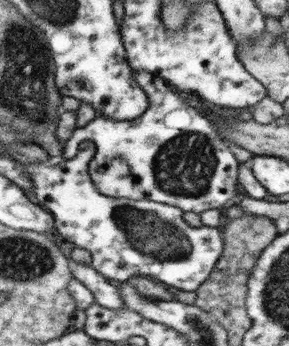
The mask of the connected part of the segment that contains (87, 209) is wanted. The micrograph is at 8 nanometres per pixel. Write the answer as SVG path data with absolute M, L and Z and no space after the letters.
M83 142L73 159L65 159L61 155L49 157L44 162L25 164L25 172L35 188L33 201L52 215L58 237L61 237L61 241L73 243L75 248L91 252L91 267L106 278L126 282L131 276L144 276L166 286L177 287L180 291L197 291L223 254L225 243L222 233L215 227L189 225L183 219L184 212L171 205L101 195L88 172L95 149L93 142Z

